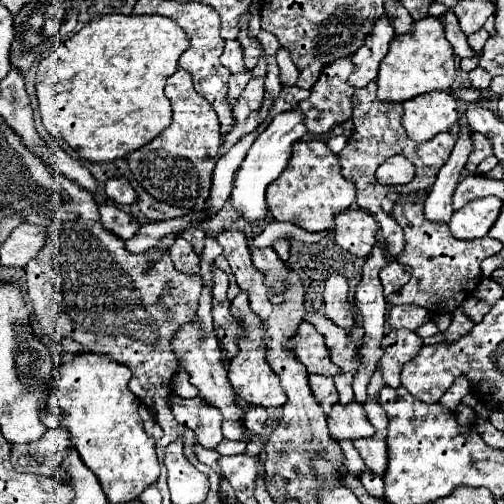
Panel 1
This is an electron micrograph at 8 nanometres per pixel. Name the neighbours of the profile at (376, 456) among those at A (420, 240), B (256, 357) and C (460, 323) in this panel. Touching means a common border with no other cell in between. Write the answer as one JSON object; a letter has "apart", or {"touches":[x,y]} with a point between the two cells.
{"A":"apart","B":"apart","C":"apart"}

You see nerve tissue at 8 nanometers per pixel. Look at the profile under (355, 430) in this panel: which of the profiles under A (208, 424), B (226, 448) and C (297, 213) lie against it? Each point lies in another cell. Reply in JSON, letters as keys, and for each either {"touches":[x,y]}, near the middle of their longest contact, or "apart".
{"A":"apart","B":"apart","C":"apart"}

